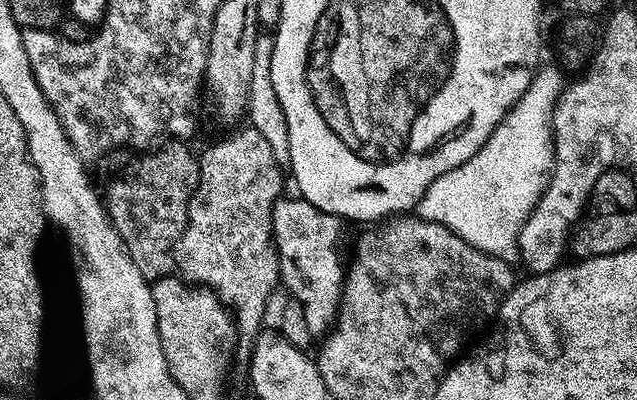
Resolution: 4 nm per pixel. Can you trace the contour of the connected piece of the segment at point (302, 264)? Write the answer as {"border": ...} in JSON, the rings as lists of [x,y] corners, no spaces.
{"border":[[[280,197],[271,213],[271,242],[279,262],[279,282],[290,298],[305,309],[305,321],[312,337],[319,337],[332,326],[337,315],[339,293],[345,274],[344,260],[339,260],[338,215],[330,215],[302,197]]]}

